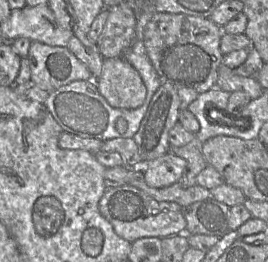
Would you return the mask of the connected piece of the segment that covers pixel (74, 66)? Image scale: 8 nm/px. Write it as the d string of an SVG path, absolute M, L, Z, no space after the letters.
M32 41L27 59L31 80L47 92L73 81L92 79L89 69L67 47Z

